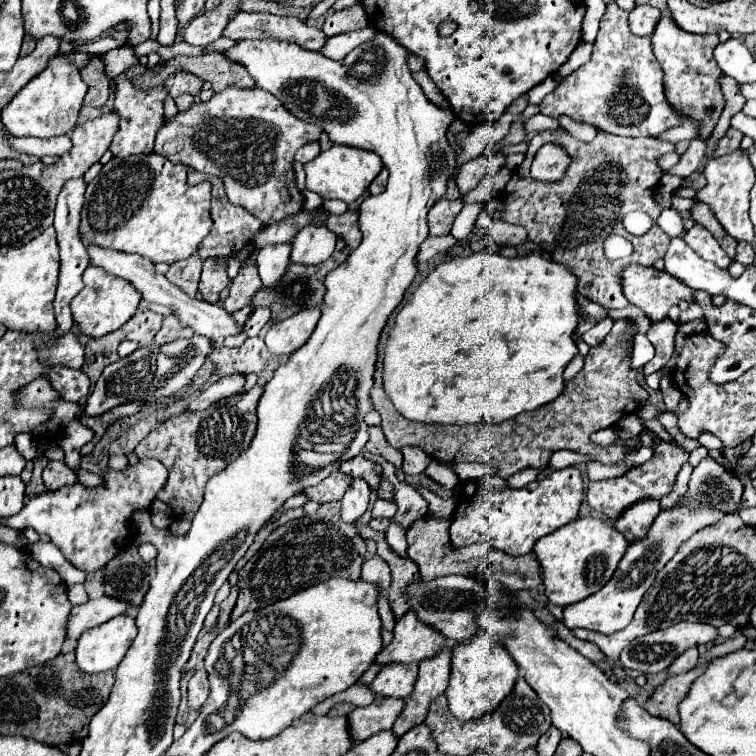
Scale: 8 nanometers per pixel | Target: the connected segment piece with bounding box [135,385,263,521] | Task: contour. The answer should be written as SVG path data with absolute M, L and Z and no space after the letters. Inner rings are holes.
M263 387L231 395L207 407L207 411L187 411L167 419L155 431L151 431L135 449L139 459L159 459L167 471L167 483L159 491L157 499L167 503L177 519L191 521L203 501L203 489L211 475L219 473L239 457L243 449L251 445L257 427L257 403L263 395Z

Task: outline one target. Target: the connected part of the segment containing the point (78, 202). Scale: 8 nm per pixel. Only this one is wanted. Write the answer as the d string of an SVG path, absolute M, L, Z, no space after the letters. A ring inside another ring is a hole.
M83 177L79 179L69 179L57 199L57 207L55 207L55 231L57 231L57 243L61 249L61 271L59 271L59 287L57 287L57 297L55 297L55 319L59 325L61 333L67 333L73 325L73 317L69 311L69 303L71 299L81 291L83 281L81 275L85 271L85 267L89 265L89 257L85 251L85 245L79 239L79 211L83 205L83 191L87 189L87 183L83 181Z

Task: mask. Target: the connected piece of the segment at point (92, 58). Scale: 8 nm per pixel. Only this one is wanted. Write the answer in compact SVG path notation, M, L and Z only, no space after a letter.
M89 55L87 65L81 69L83 81L89 85L89 107L103 107L109 99L111 79L105 73L103 55Z

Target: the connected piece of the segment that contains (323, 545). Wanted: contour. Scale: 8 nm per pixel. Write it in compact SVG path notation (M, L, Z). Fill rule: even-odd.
M337 501L325 503L313 515L277 527L265 539L263 547L245 563L239 571L239 599L231 619L237 619L247 609L265 607L331 577L359 579L363 559L365 541L359 537L357 527L353 523L343 523Z

